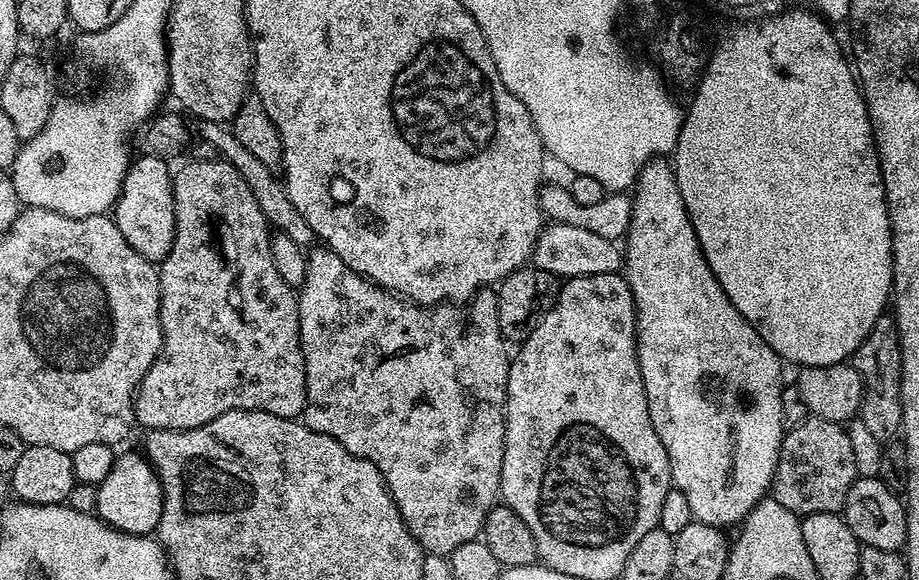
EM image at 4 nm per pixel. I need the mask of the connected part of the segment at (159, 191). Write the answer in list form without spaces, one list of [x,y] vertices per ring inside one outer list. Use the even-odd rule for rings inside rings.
[[[137,155],[129,163],[128,173],[114,209],[114,219],[118,230],[122,230],[122,238],[126,238],[126,242],[130,242],[130,246],[134,246],[134,250],[138,250],[142,258],[153,262],[164,260],[166,254],[170,254],[170,246],[174,246],[174,234],[176,233],[174,194],[172,193],[174,172],[173,169],[168,169],[168,164],[169,161],[162,156]]]

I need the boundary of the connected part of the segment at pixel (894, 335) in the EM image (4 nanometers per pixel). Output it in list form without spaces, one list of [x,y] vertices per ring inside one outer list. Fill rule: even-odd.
[[[885,314],[874,322],[874,330],[866,334],[862,346],[852,355],[850,361],[852,367],[858,370],[858,374],[864,383],[864,400],[860,404],[858,419],[866,422],[870,434],[878,438],[881,442],[892,442],[901,435],[902,432],[902,354],[900,353],[900,335],[896,329],[896,321],[891,315]]]

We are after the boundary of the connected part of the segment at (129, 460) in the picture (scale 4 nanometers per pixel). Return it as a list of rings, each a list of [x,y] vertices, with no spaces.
[[[121,451],[114,466],[110,466],[110,474],[106,474],[106,478],[102,478],[102,482],[96,485],[98,502],[95,515],[119,532],[152,536],[160,525],[164,495],[152,461],[139,451],[136,452]]]

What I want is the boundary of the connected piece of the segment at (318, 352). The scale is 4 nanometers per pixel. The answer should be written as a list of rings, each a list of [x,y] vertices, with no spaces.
[[[327,246],[321,248],[313,247],[308,252],[308,265],[306,266],[306,278],[304,283],[298,289],[298,330],[300,331],[300,345],[302,346],[302,354],[304,355],[304,369],[306,370],[306,406],[304,407],[303,423],[308,425],[310,430],[318,430],[322,434],[326,434],[330,438],[334,438],[338,442],[342,442],[342,446],[346,446],[346,450],[350,450],[350,454],[354,454],[358,458],[366,458],[378,471],[382,474],[384,485],[391,492],[396,500],[398,510],[402,514],[402,518],[406,522],[406,526],[410,530],[410,534],[420,545],[423,546],[425,553],[447,557],[455,548],[462,546],[462,542],[470,542],[477,539],[483,533],[484,523],[486,522],[486,514],[490,514],[492,508],[497,507],[500,495],[500,479],[502,478],[502,458],[504,457],[504,400],[508,397],[508,365],[510,363],[510,348],[506,343],[502,330],[498,326],[498,310],[496,309],[496,292],[492,290],[481,290],[472,297],[471,300],[461,303],[457,306],[452,302],[445,302],[435,306],[421,306],[413,304],[411,300],[405,300],[403,296],[396,295],[395,292],[387,292],[384,288],[379,288],[377,284],[373,284],[371,280],[364,276],[358,275],[351,266],[346,262],[344,256],[339,256],[329,249]]]

